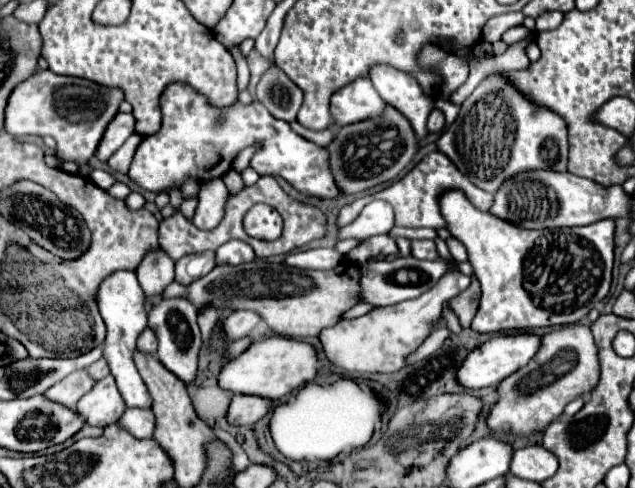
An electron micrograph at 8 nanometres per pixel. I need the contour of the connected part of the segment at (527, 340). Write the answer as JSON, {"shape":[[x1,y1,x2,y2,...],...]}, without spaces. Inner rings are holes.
{"shape":[[518,334,518,336,492,336,488,342,484,342,480,348,468,354,466,362,458,370,458,382,466,388,486,388,486,386,496,386,516,370,524,368,530,358,538,352,540,348,540,336,536,334]]}

